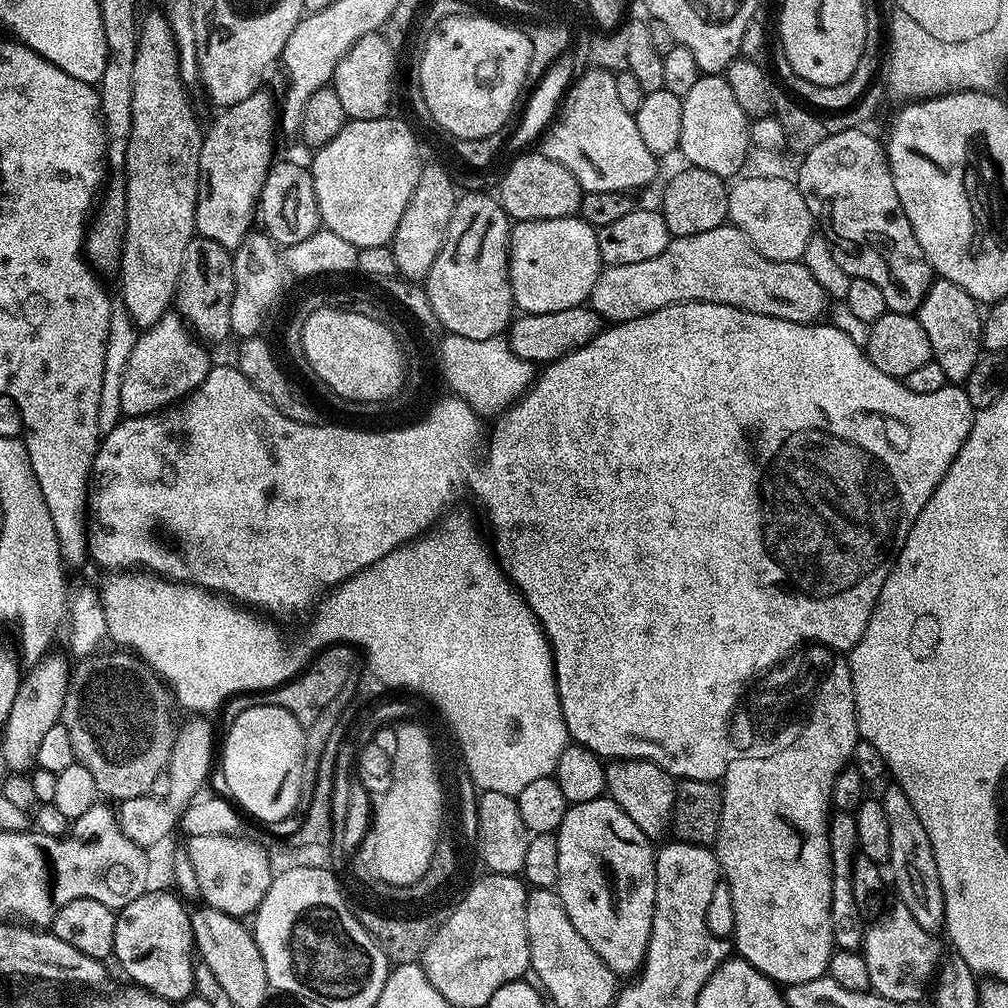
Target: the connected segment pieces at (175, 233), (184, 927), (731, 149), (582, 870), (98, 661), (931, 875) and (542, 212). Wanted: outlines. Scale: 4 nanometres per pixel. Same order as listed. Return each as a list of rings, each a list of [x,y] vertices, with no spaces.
[[[163,11],[152,12],[148,17],[143,17],[138,28],[138,39],[136,41],[136,57],[134,58],[134,102],[132,103],[132,129],[128,139],[124,155],[124,246],[120,249],[120,292],[124,306],[129,312],[134,324],[140,330],[147,330],[155,326],[160,319],[169,315],[176,299],[176,287],[180,281],[182,270],[182,258],[186,254],[186,246],[190,246],[192,237],[197,235],[196,231],[196,199],[198,198],[198,186],[200,185],[200,141],[202,139],[202,124],[196,121],[196,112],[188,101],[188,92],[184,89],[184,80],[180,77],[180,55],[181,49],[176,42],[176,34],[172,31],[172,25]]]
[[[149,890],[116,912],[114,926],[114,960],[132,979],[129,981],[173,1002],[187,1000],[196,983],[192,917],[184,907],[185,901],[175,891]]]
[[[701,74],[698,82],[694,82],[690,94],[682,99],[684,105],[679,151],[684,152],[688,159],[685,161],[691,167],[710,170],[710,174],[735,177],[746,160],[750,117],[744,113],[742,106],[738,106],[738,98],[734,98],[734,90],[730,90],[727,79],[720,74]]]
[[[610,798],[571,805],[555,838],[558,842],[555,891],[560,893],[574,930],[590,942],[594,954],[612,972],[621,977],[639,973],[647,958],[655,912],[657,853],[653,841]]]
[[[124,650],[116,651],[120,652],[112,652],[109,656],[92,656],[71,669],[62,722],[70,733],[76,763],[90,770],[97,793],[104,795],[105,792],[113,796],[116,802],[123,802],[147,796],[153,791],[152,783],[159,776],[161,779],[162,773],[169,767],[172,743],[176,740],[178,728],[175,723],[172,725],[174,700],[165,681],[143,659]]]
[[[899,786],[891,787],[885,790],[884,796],[879,797],[879,802],[882,810],[886,810],[886,822],[890,822],[888,864],[891,879],[894,881],[894,892],[895,895],[896,892],[900,895],[899,903],[908,908],[910,914],[914,914],[918,926],[922,926],[922,930],[936,934],[944,928],[944,895],[942,882],[938,878],[938,866],[934,862],[934,846],[930,846],[926,826],[922,826],[918,810],[910,806],[910,798],[906,798]]]
[[[538,150],[521,151],[513,160],[516,161],[505,170],[498,191],[500,204],[509,218],[513,221],[549,220],[579,213],[582,189],[578,178],[574,178],[566,166],[554,162],[554,158],[546,158]]]

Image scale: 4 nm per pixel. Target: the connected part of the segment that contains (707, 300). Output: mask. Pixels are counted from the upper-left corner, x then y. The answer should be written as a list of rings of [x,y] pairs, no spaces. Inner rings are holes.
[[[735,226],[706,230],[706,234],[690,234],[669,239],[666,250],[647,262],[630,262],[630,266],[608,266],[601,271],[590,297],[590,306],[608,322],[642,318],[654,310],[671,304],[725,304],[754,314],[782,318],[786,322],[811,324],[824,312],[826,297],[822,286],[814,282],[814,274],[800,260],[772,261],[758,252],[748,237]]]

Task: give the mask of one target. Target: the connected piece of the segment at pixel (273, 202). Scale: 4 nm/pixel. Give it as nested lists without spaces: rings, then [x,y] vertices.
[[[277,159],[266,174],[262,194],[258,205],[258,220],[264,223],[263,231],[277,245],[297,244],[321,227],[320,211],[314,194],[314,182],[311,171],[292,160]]]

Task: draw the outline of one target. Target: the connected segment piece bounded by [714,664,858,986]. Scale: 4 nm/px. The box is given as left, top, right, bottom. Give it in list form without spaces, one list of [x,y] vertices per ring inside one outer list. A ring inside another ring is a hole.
[[[836,664],[812,724],[788,752],[767,760],[729,759],[722,777],[722,810],[714,851],[723,879],[728,880],[732,899],[734,948],[750,966],[780,986],[810,982],[828,971],[834,951],[832,943],[832,859],[828,841],[828,821],[834,782],[843,768],[849,767],[852,751],[858,745],[856,703],[852,689],[852,669]]]

